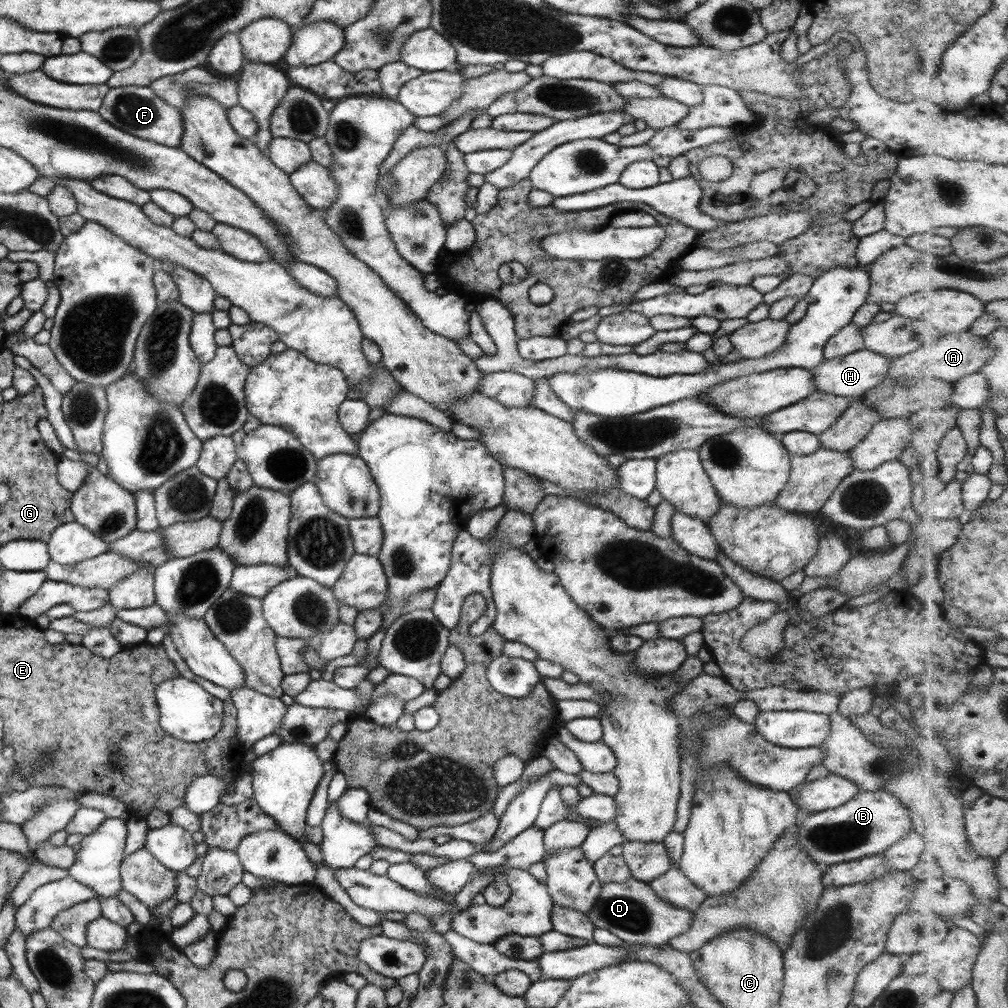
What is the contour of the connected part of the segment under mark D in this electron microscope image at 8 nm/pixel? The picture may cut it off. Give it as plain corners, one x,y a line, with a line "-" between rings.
627,878
623,883
607,882
602,884
600,894
596,897
591,911
585,915
594,928
603,928
617,936
625,945
649,944
659,946
676,938
685,931
692,920
692,914
669,907
663,903
648,886

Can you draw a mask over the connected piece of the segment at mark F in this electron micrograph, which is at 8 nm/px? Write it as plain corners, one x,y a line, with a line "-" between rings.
131,85
110,88
105,93
97,113
111,126
123,132
131,133
143,140
155,141
155,143
163,144
166,147
178,147
181,134
183,134
183,123
181,123
179,110
163,102
146,86

